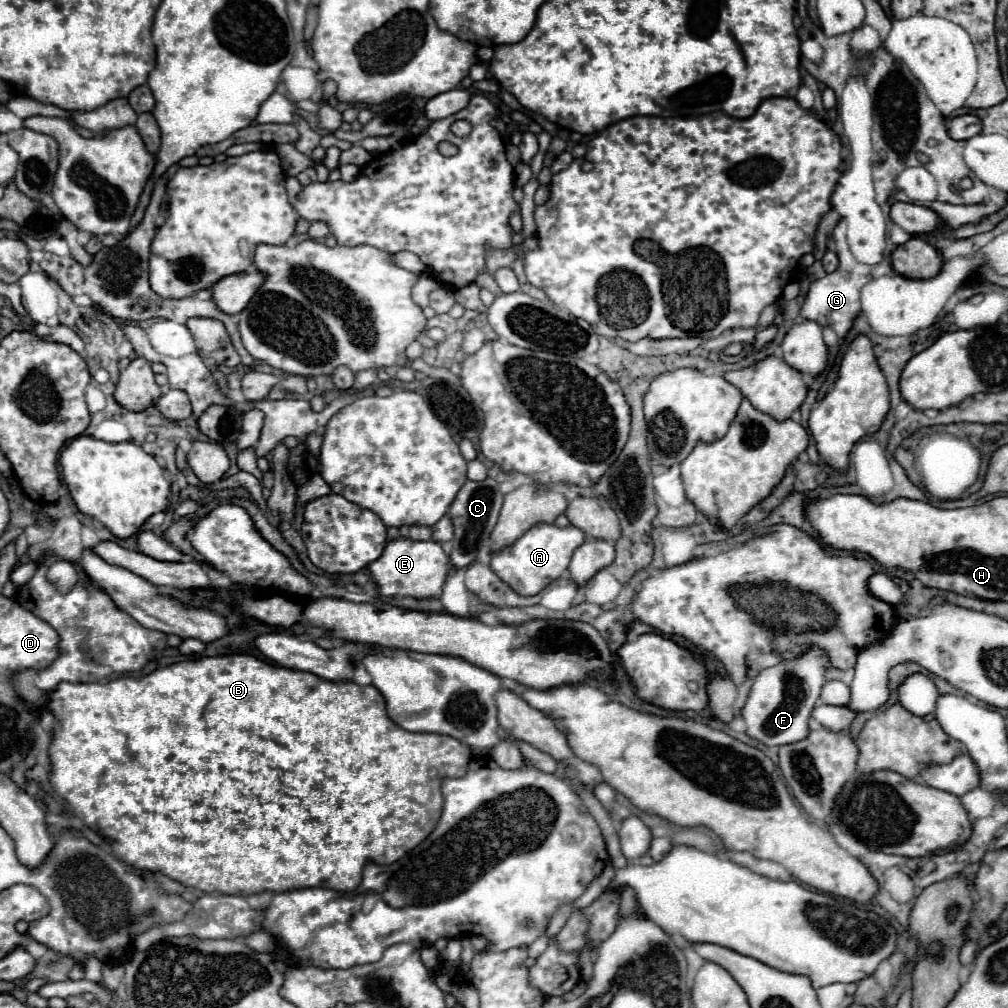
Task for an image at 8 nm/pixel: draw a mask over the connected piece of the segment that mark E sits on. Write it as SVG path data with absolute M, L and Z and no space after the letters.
M390 540L384 548L384 554L368 566L372 582L378 592L386 598L440 598L446 576L448 576L448 556L440 544L414 542L414 540Z

